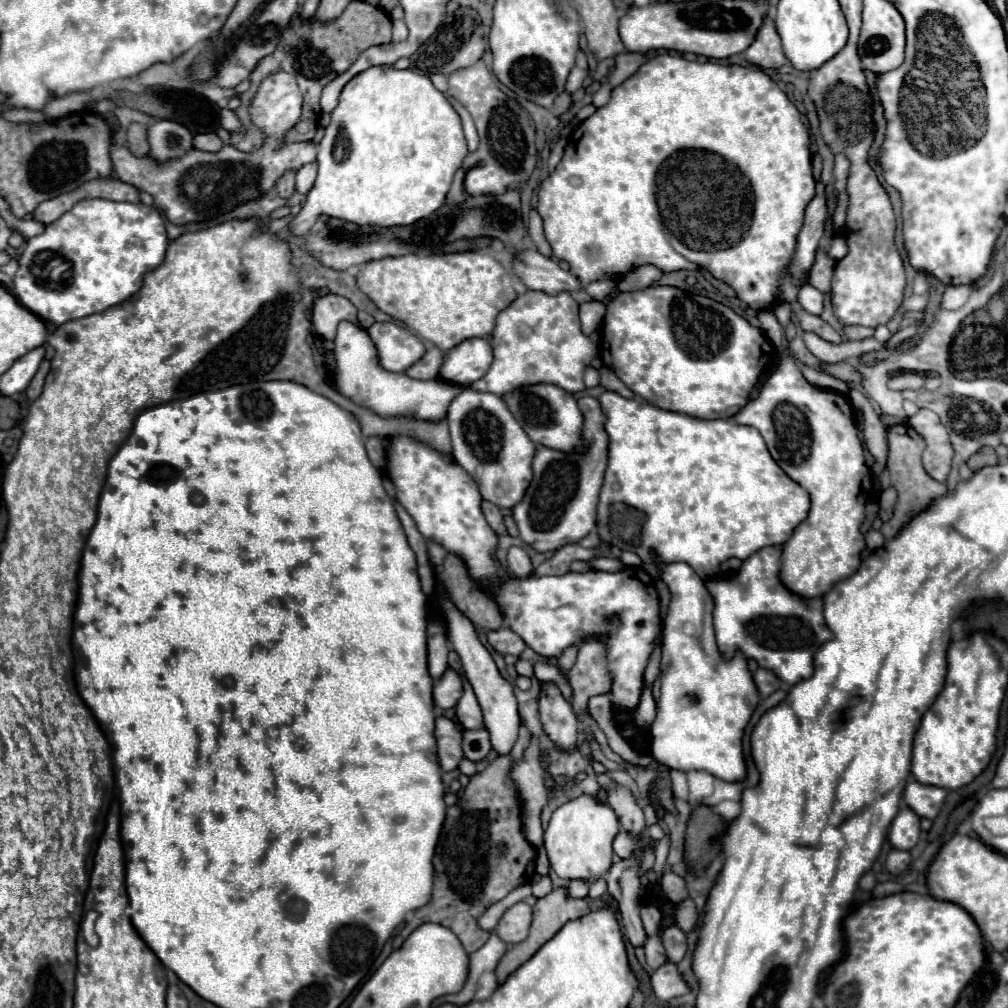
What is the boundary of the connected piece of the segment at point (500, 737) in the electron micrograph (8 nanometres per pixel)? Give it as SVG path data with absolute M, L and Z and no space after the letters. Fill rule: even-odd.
M442 599L442 611L446 615L446 621L448 621L448 635L450 635L450 643L452 643L452 649L460 655L460 661L462 661L462 667L466 671L466 679L470 681L476 697L478 697L478 703L482 707L482 713L484 713L484 727L488 729L490 733L490 743L492 743L492 749L498 753L498 755L510 755L516 739L518 739L518 727L520 727L520 715L518 715L518 707L516 707L516 697L512 693L512 687L510 683L498 673L496 669L496 663L492 661L492 655L488 653L488 649L484 649L484 645L480 643L472 623L448 601L448 599Z

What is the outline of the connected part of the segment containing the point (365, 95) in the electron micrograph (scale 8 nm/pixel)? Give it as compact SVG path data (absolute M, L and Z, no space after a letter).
M370 67L362 73L358 73L342 91L340 95L340 103L338 107L332 111L332 123L326 127L326 135L324 139L320 141L318 145L318 177L314 181L314 187L308 191L308 197L306 197L306 203L302 207L302 211L294 217L292 221L292 231L296 235L304 235L312 225L314 221L320 217L320 215L328 215L328 217L336 217L336 219L344 219L348 223L356 223L356 225L376 225L376 227L406 227L406 225L412 225L416 223L416 219L424 219L428 215L432 215L432 211L440 209L444 205L444 199L446 199L446 193L452 185L452 177L454 173L460 169L462 165L462 159L466 157L468 153L468 147L466 147L466 139L464 139L464 131L462 131L462 123L460 123L460 117L458 113L452 109L452 105L446 101L444 93L440 93L432 81L424 75L418 75L410 69L406 71L396 71L392 67Z

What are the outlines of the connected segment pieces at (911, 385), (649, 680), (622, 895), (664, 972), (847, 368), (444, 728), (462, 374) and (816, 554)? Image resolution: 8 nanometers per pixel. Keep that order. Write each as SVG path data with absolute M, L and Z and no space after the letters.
M900 373L900 375L894 375L894 377L888 381L888 387L894 389L894 391L922 389L922 385L924 385L924 377L918 375L918 373Z
M657 638L654 650L644 672L644 685L649 688L652 688L653 683L657 679L658 673L660 672L661 646L662 638Z
M640 855L632 857L632 859L620 859L618 863L612 865L612 869L606 875L608 893L620 905L626 935L634 947L644 945L644 941L646 941L646 933L644 933L644 927L642 927L642 921L638 915L638 907L640 907L638 867L640 867Z
M670 961L664 963L664 967L656 969L650 975L650 983L652 983L654 995L658 999L662 999L662 1001L668 1001L672 997L688 993L688 985L682 981L682 977L678 973L678 967L674 963L670 963Z
M836 363L836 365L822 365L822 371L830 373L832 377L844 381L844 383L852 383L852 385L862 385L862 377L860 371L856 367L852 367L850 363Z
M446 717L436 719L436 731L434 731L436 743L438 743L438 761L442 771L452 771L458 767L460 759L464 757L460 741L462 741L462 727Z
M466 339L460 345L452 347L450 351L444 353L444 363L440 365L440 379L456 385L466 385L470 387L476 379L482 379L492 363L492 349L486 339Z
M778 347L780 363L776 371L770 375L770 379L764 383L760 395L752 399L738 415L734 415L734 421L740 425L756 427L760 435L764 437L770 455L774 461L784 469L784 473L796 481L800 487L804 487L810 493L810 513L808 517L796 527L792 537L782 545L782 569L780 569L780 581L788 591L794 595L800 595L804 599L822 597L830 591L830 587L852 575L860 565L860 551L864 545L864 535L860 533L860 525L864 521L864 503L866 503L866 491L872 487L870 471L864 463L864 449L862 441L858 437L858 427L854 425L854 409L850 405L850 399L836 391L824 391L818 387L812 387L796 361L786 353L784 347Z

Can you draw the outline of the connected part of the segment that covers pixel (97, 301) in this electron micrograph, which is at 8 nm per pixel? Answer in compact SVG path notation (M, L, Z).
M82 199L68 213L64 213L60 219L50 223L40 235L26 239L22 255L18 257L18 271L14 275L14 289L12 289L12 293L36 317L40 317L42 321L46 321L46 323L50 323L54 327L60 327L60 325L64 325L70 319L80 319L80 317L86 317L86 315L92 315L92 313L100 313L100 311L104 311L104 309L108 309L112 305L118 305L118 303L126 301L128 297L132 297L142 287L144 273L156 269L164 261L166 245L168 245L166 227L164 227L164 221L162 221L160 213L154 207L148 207L144 203L116 203L116 201L106 201L106 199Z

